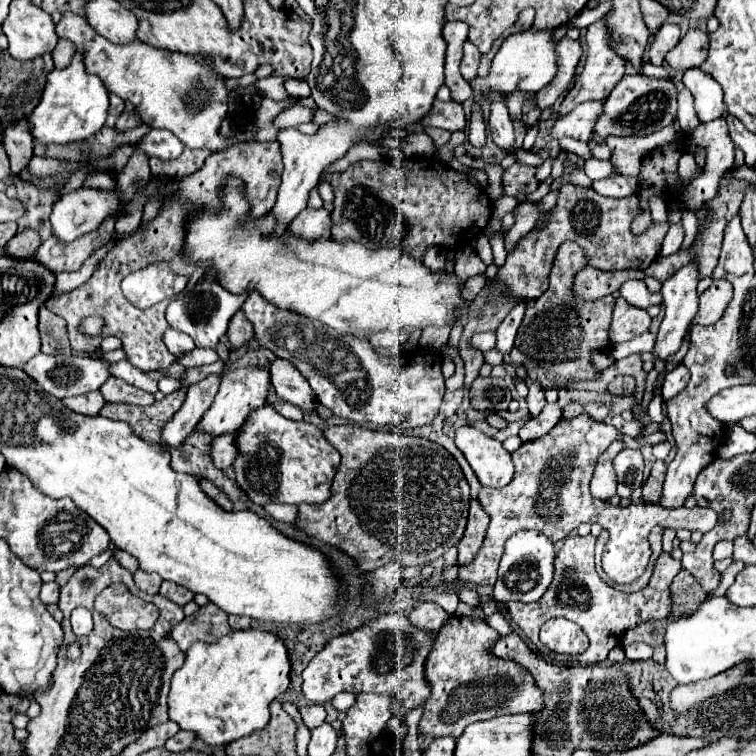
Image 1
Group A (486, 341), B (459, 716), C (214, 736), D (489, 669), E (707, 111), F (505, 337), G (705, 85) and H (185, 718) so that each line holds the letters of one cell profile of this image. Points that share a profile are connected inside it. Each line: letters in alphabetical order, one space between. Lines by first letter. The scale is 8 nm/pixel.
A
B D
C H
E G
F

